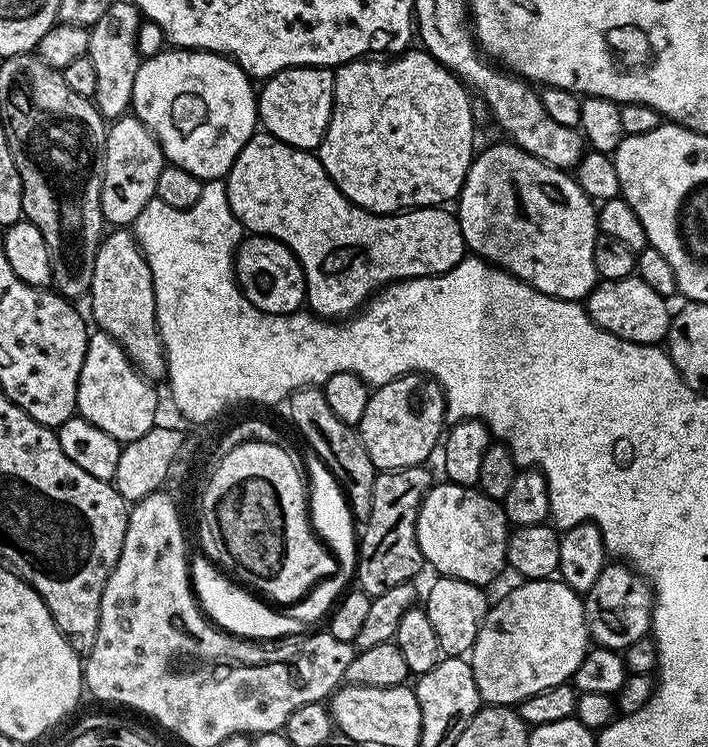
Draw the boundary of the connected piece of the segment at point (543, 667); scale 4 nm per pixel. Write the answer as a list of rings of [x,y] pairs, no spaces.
[[[559,578],[524,580],[496,604],[489,607],[472,644],[470,663],[481,701],[493,707],[509,707],[528,700],[535,692],[545,692],[556,684],[571,681],[590,647],[588,617],[584,600]]]

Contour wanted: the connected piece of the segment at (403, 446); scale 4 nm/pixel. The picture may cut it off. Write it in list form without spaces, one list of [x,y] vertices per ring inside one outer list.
[[[409,374],[400,376],[397,380],[392,380],[389,384],[381,384],[369,395],[366,402],[366,412],[362,414],[358,425],[360,440],[366,446],[366,454],[370,454],[370,462],[374,462],[374,466],[378,470],[391,470],[393,468],[415,468],[425,463],[424,459],[431,454],[432,451],[437,451],[438,445],[441,443],[442,437],[446,431],[446,413],[444,410],[444,392],[440,389],[440,385],[435,380],[424,374]]]

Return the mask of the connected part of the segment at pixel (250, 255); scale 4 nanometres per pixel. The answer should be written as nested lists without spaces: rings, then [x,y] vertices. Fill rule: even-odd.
[[[255,234],[241,239],[234,253],[234,271],[244,297],[258,306],[260,312],[287,316],[305,307],[304,272],[294,253],[282,241]]]

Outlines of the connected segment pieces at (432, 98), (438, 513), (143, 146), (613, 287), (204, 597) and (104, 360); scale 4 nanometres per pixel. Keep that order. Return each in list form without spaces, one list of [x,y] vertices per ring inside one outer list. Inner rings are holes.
[[[405,50],[393,55],[388,60],[372,60],[373,58],[361,58],[350,60],[335,69],[334,90],[332,91],[332,117],[328,123],[328,129],[324,135],[324,141],[320,143],[318,155],[320,164],[326,170],[326,174],[338,186],[338,190],[352,204],[364,208],[367,212],[379,212],[381,214],[395,214],[413,208],[431,208],[443,205],[444,200],[455,201],[460,195],[464,179],[468,173],[468,167],[472,165],[474,151],[472,152],[472,104],[468,101],[470,92],[462,83],[456,73],[449,68],[443,68],[430,53],[423,50]]]
[[[433,483],[420,503],[420,513],[416,519],[416,545],[420,547],[425,561],[437,568],[435,571],[439,575],[453,576],[471,584],[488,586],[500,571],[505,571],[508,558],[510,525],[504,516],[503,507],[480,491],[479,487],[467,488],[461,484],[443,483]]]
[[[125,114],[111,121],[104,138],[104,167],[100,174],[100,209],[112,226],[131,225],[155,197],[158,174],[165,166],[164,151],[136,116]]]
[[[639,275],[621,280],[601,279],[586,298],[588,313],[599,328],[604,328],[623,340],[639,344],[659,345],[672,326],[673,313],[668,312],[669,301],[657,294]]]
[[[195,555],[190,562],[190,581],[201,611],[221,631],[229,632],[241,639],[258,642],[274,640],[290,634],[296,636],[303,631],[304,625],[300,620],[294,619],[290,614],[282,616],[276,612],[278,610],[275,607],[269,606],[263,599],[242,587],[230,576],[229,578],[224,576],[226,574],[215,563],[213,564],[210,564],[204,557]]]
[[[96,330],[88,337],[86,346],[86,358],[82,362],[82,370],[78,378],[78,394],[76,395],[76,411],[85,420],[98,430],[106,430],[110,438],[120,441],[121,445],[134,442],[142,438],[150,429],[157,427],[156,420],[156,392],[152,384],[147,380],[145,373],[137,368],[132,360],[124,352],[124,346],[114,336]]]

